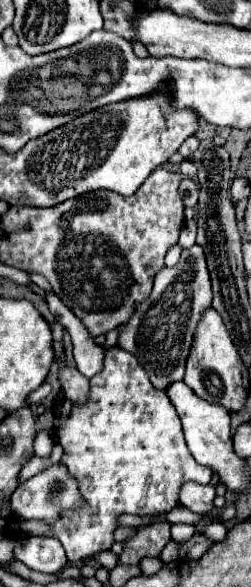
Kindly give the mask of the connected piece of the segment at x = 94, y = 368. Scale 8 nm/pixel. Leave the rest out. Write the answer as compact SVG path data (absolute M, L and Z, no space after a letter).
M45 291L47 297L47 305L51 309L51 313L55 315L55 319L69 331L71 339L73 339L73 355L75 355L75 365L79 369L81 375L85 375L87 379L91 379L93 375L97 375L103 367L103 347L95 345L93 337L89 335L89 331L83 327L83 323L75 317L75 313L71 313L71 309L67 309L59 297L55 297L53 291Z

